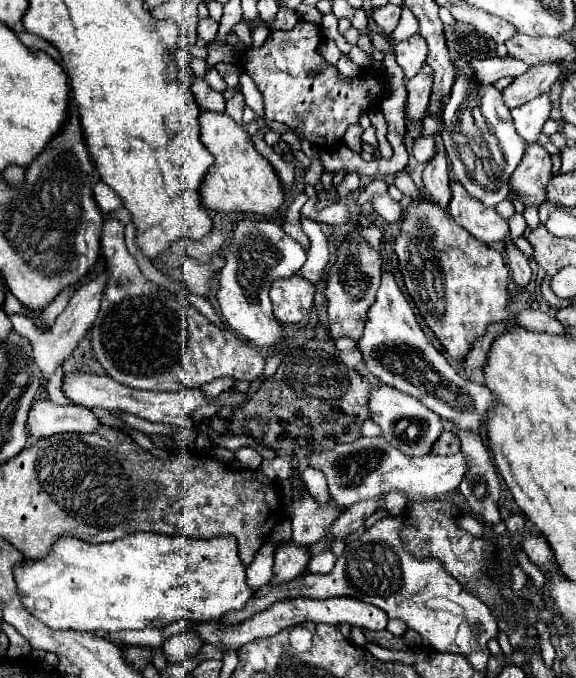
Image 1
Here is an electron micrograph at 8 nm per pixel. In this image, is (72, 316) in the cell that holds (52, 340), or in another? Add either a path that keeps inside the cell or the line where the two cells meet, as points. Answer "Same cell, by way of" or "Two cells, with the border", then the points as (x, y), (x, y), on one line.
Same cell, by way of (62, 328)

